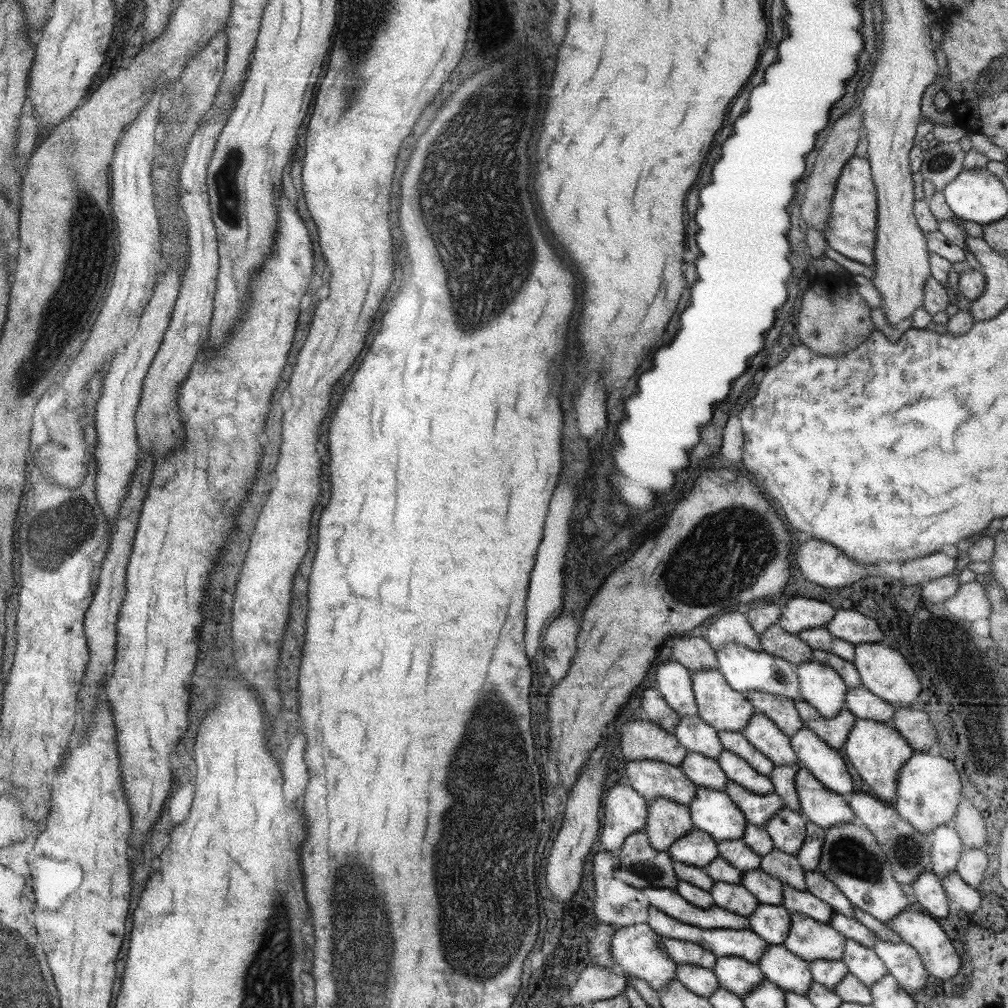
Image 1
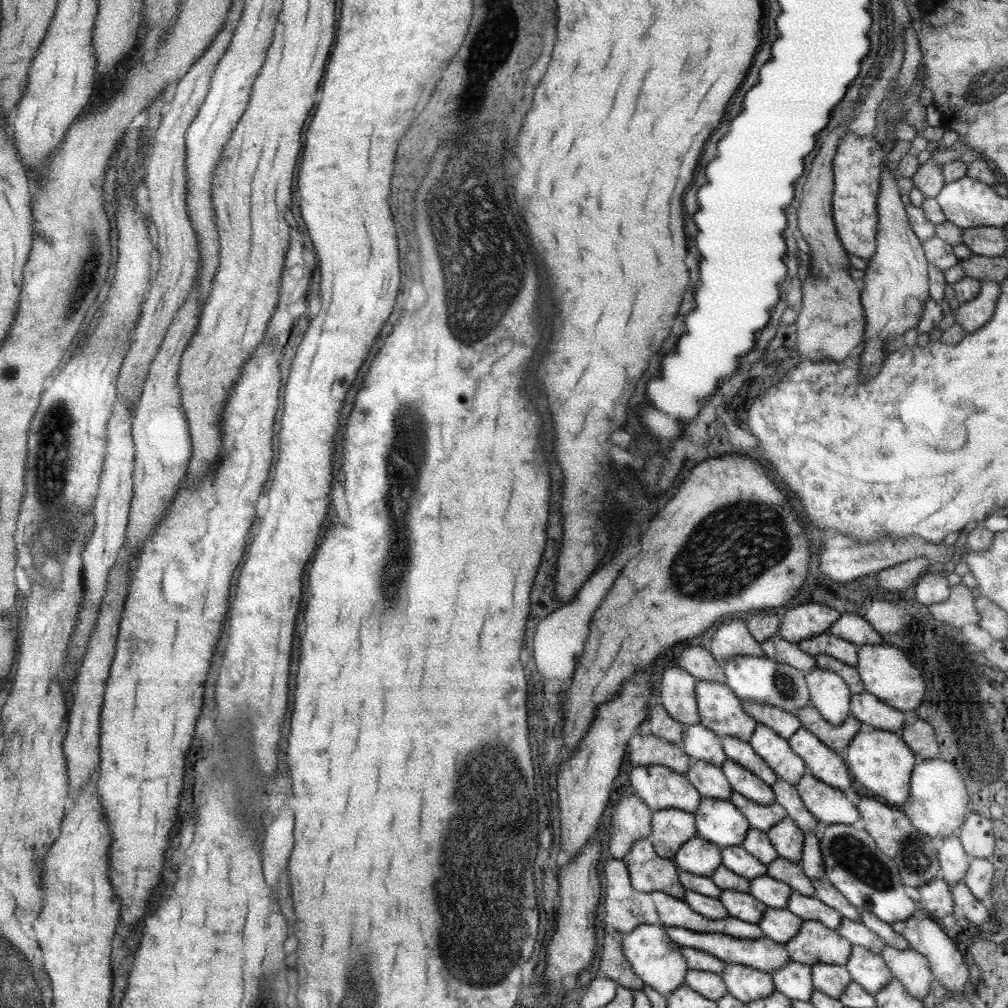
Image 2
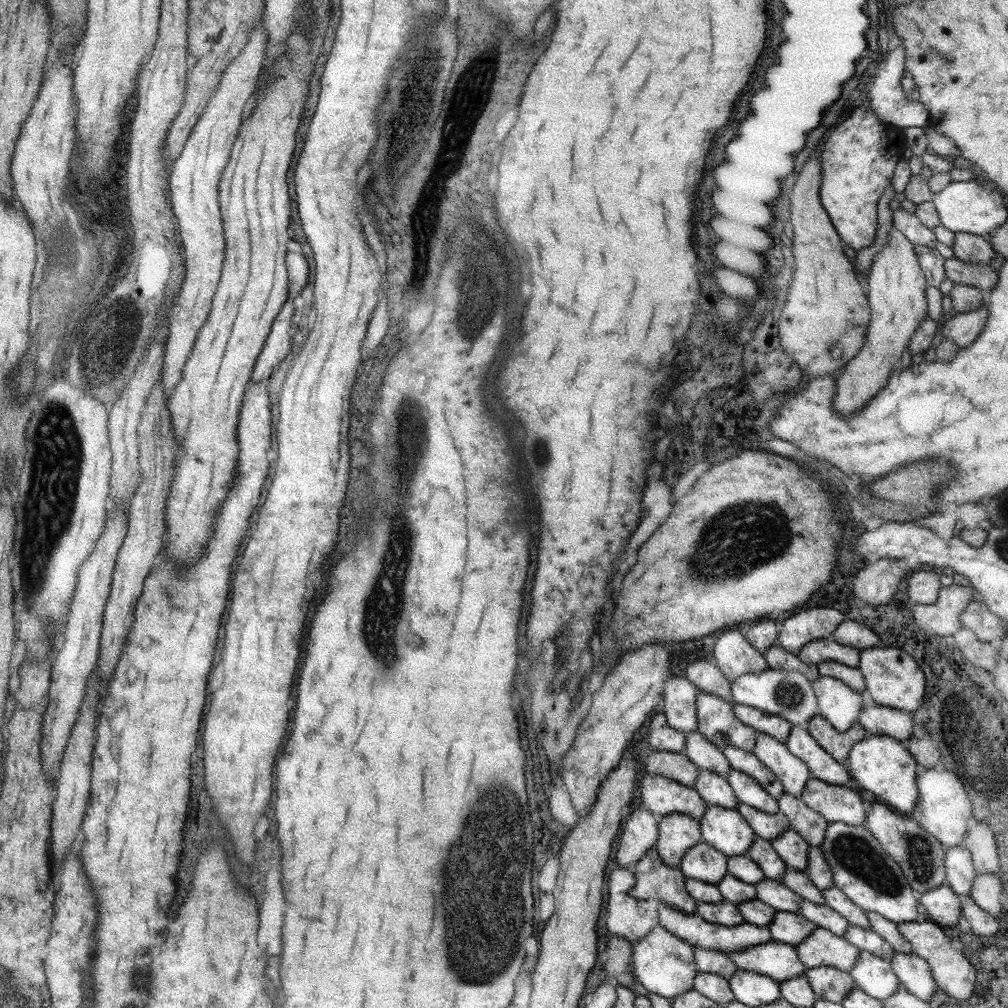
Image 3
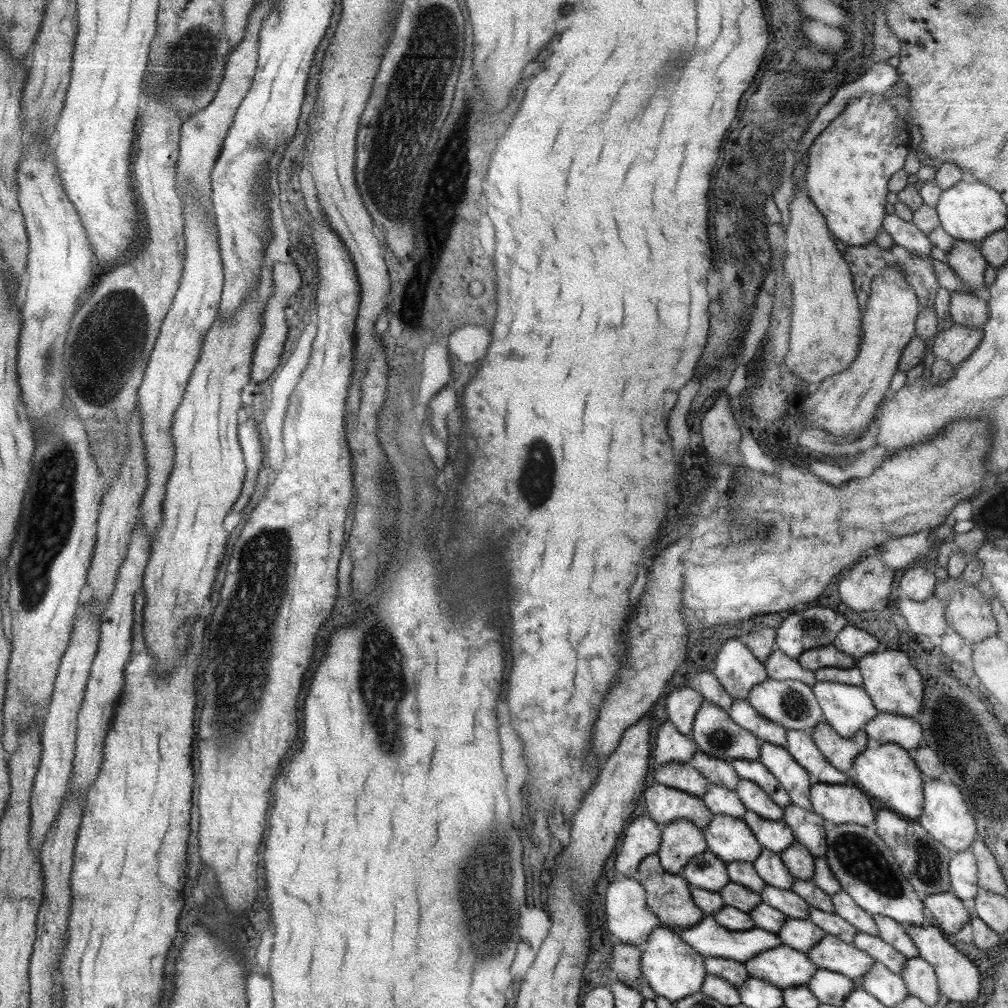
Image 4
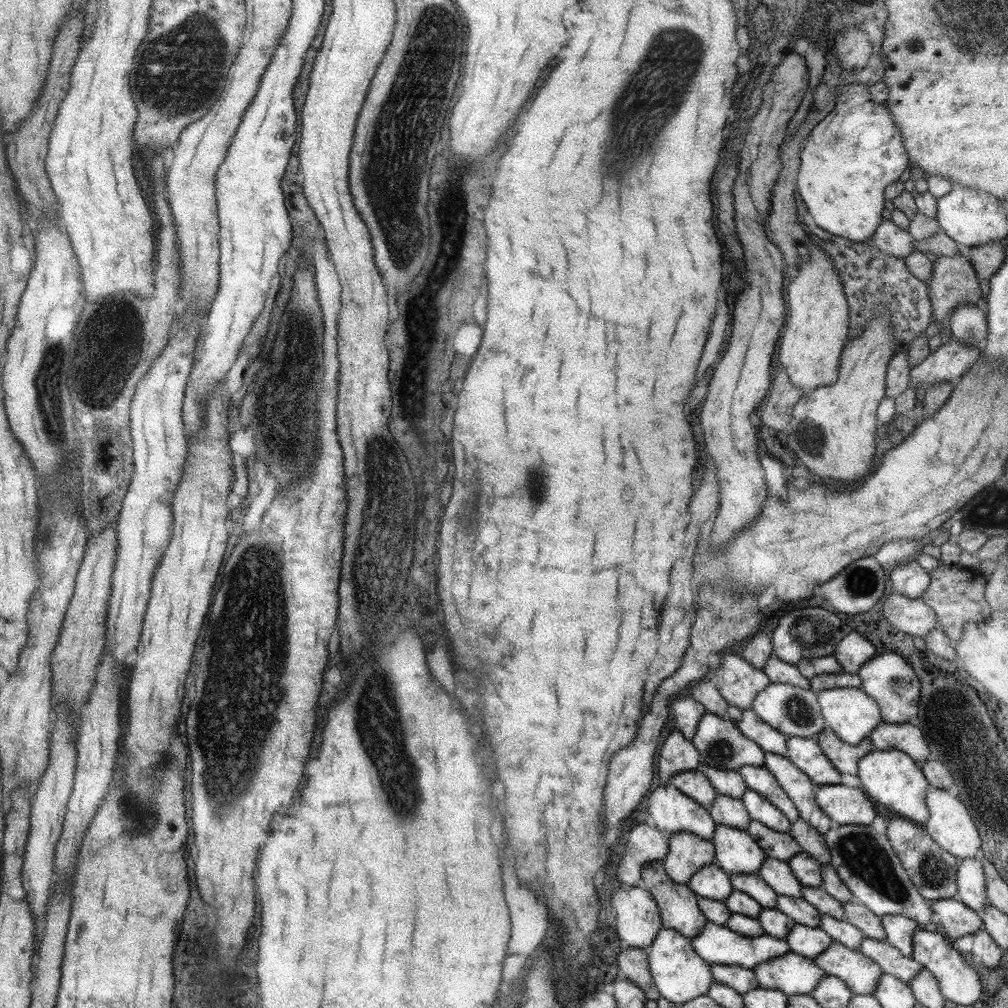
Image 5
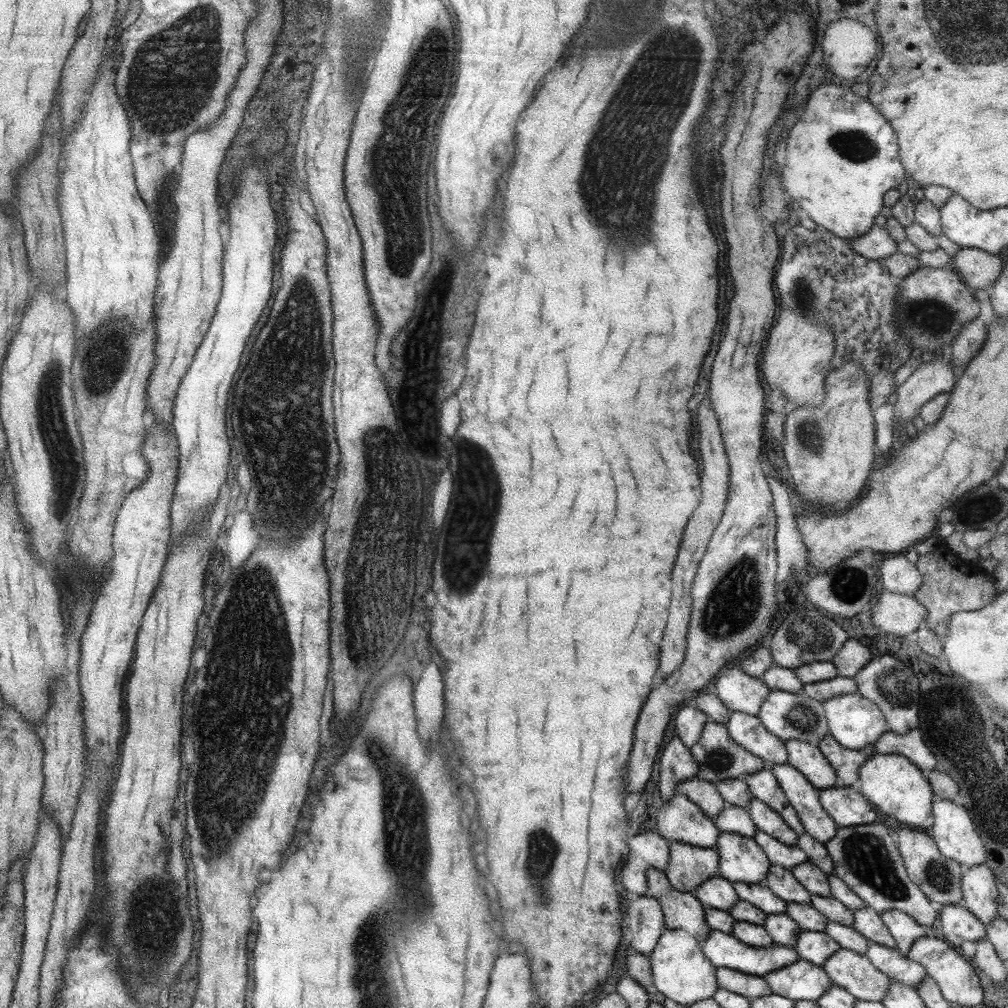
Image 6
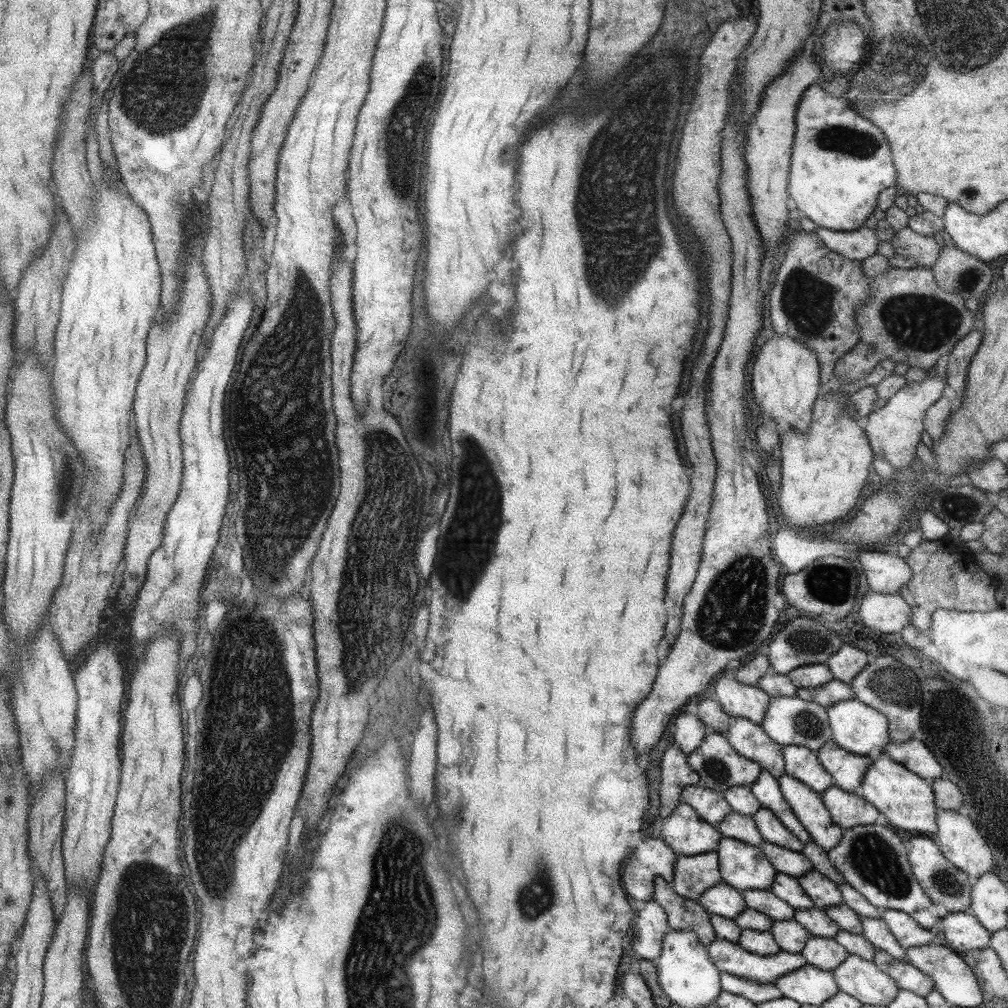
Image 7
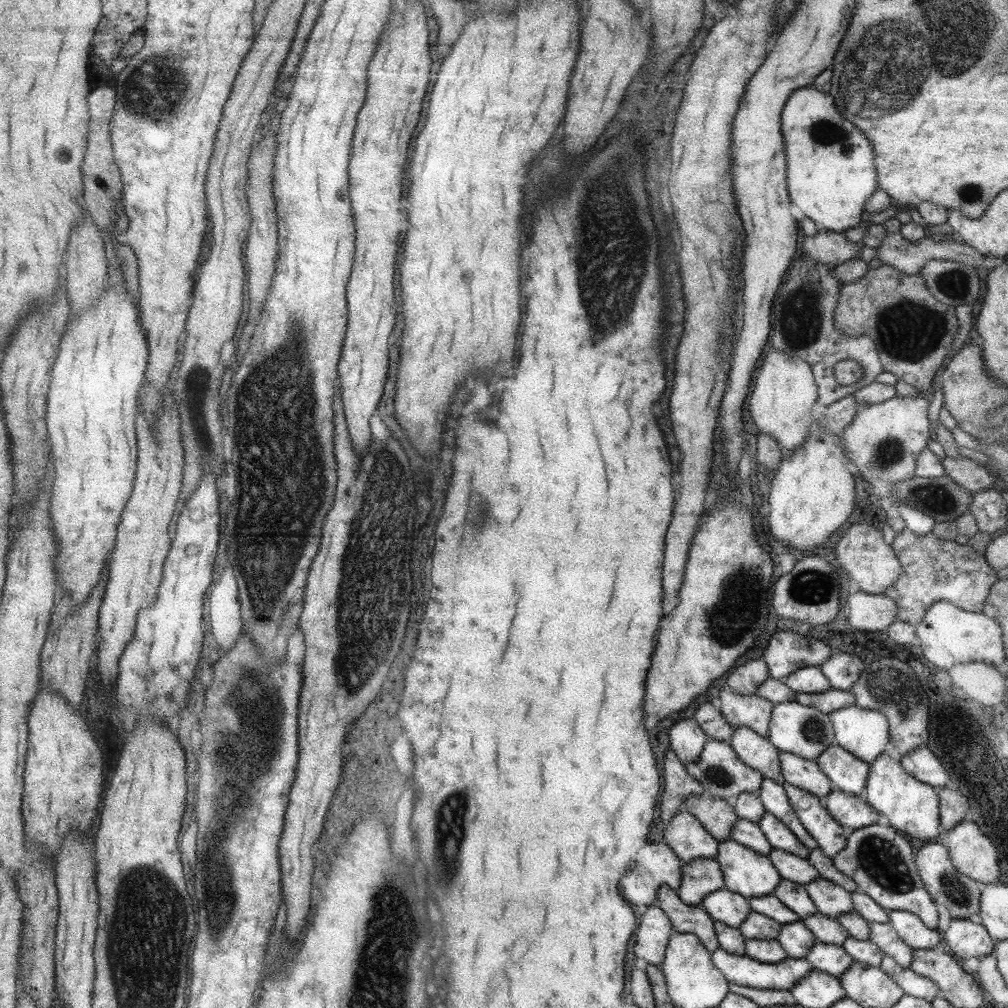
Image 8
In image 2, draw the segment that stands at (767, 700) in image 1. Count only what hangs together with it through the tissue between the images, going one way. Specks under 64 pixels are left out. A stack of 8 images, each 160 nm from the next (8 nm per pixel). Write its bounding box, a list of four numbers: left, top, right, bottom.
[741,700,801,739]

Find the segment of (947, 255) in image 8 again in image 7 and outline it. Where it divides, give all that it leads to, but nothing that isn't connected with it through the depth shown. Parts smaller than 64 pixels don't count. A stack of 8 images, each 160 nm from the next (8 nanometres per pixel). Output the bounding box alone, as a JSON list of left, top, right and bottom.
[888,227,940,269]

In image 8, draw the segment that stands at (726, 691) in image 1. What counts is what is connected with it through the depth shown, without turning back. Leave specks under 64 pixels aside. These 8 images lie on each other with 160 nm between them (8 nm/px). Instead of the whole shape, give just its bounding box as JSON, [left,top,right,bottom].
[684,739,762,801]

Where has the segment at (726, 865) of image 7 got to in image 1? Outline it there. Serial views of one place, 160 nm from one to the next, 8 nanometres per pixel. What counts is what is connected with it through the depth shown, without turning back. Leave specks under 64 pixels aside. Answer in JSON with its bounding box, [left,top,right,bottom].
[688,786,748,843]

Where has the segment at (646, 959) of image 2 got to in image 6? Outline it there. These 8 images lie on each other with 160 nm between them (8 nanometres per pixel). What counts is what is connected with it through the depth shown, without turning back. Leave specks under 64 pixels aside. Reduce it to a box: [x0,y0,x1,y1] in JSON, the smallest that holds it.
[647,929,717,1007]

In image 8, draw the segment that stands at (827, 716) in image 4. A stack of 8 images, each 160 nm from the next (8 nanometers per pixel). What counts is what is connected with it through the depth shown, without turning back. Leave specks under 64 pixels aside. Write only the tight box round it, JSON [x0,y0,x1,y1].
[828,705,889,763]

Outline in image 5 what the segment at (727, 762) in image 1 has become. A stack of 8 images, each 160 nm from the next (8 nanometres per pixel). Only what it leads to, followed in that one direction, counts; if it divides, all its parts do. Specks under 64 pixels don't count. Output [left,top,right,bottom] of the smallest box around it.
[740,788,791,832]

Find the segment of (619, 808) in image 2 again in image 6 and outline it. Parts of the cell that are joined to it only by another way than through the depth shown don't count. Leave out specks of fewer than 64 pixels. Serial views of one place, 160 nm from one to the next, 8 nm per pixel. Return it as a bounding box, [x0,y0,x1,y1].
[621,831,669,896]

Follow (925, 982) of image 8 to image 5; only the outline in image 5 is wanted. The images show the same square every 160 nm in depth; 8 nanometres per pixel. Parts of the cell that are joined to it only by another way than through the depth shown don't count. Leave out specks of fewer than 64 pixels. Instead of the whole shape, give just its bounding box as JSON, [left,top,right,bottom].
[858,937,922,983]

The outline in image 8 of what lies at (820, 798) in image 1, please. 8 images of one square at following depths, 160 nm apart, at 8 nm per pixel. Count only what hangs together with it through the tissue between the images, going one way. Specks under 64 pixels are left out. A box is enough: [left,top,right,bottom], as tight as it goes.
[826,788,878,831]

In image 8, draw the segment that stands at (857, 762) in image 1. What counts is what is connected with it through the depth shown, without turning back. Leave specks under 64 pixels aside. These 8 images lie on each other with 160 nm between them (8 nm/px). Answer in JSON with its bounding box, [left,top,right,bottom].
[862,752,940,841]

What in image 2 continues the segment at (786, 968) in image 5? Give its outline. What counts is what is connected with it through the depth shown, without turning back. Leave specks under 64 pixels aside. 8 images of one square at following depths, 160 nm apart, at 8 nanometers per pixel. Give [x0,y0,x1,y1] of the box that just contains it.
[662,926,789,972]

